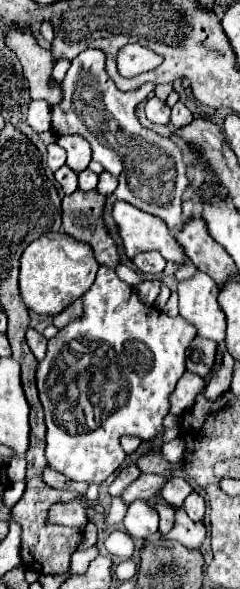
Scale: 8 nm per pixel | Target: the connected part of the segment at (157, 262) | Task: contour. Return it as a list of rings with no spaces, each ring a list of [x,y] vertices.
[[[146,251],[146,253],[138,253],[132,259],[132,263],[142,275],[160,275],[164,271],[166,259],[158,251]]]

